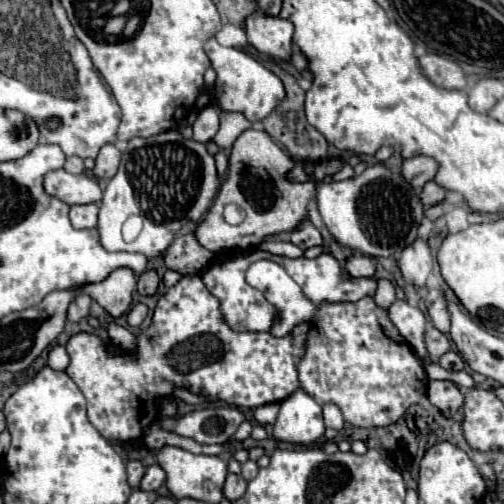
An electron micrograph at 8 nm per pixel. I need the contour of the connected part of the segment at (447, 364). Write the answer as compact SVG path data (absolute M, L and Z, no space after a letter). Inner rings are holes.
M446 352L444 356L440 356L438 364L440 364L442 368L446 368L446 370L462 370L462 368L464 368L464 360L462 360L460 354L456 354L456 352Z

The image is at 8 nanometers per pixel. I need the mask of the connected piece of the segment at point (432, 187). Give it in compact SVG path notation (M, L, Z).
M430 180L430 184L426 184L422 188L420 196L422 196L422 206L426 208L426 206L432 206L432 204L440 202L446 196L446 190L442 186L438 186L434 180Z

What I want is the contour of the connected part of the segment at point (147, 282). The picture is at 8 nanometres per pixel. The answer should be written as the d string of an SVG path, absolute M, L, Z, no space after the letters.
M146 270L142 276L138 276L138 292L140 294L154 294L158 288L158 274L154 270Z

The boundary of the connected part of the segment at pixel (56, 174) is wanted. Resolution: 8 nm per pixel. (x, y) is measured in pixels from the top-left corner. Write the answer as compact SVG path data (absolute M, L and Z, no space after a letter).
M52 170L44 176L44 188L50 196L66 204L98 204L102 200L102 188L86 174L70 174L66 170Z

